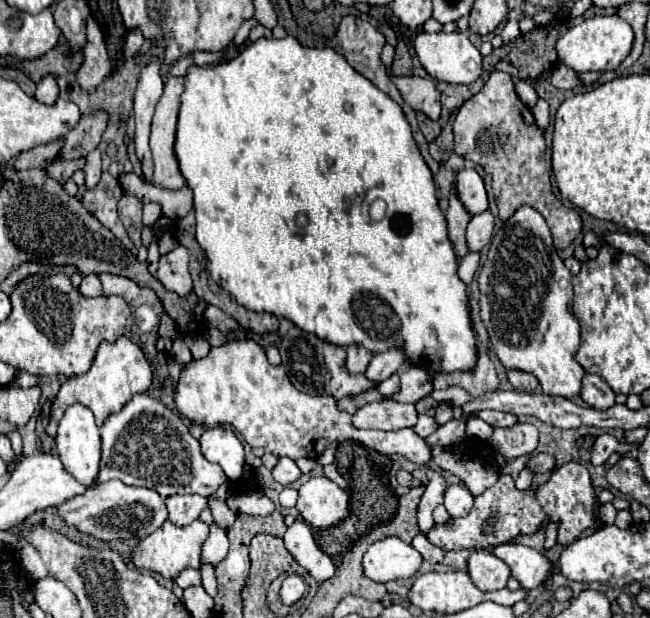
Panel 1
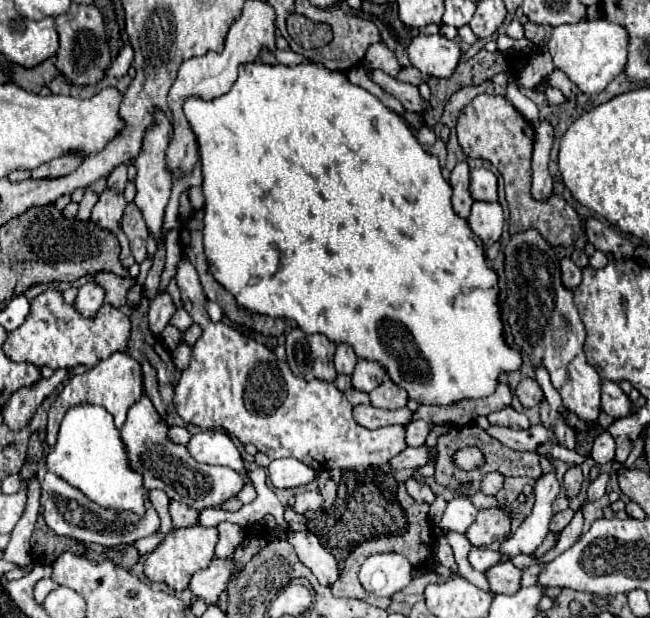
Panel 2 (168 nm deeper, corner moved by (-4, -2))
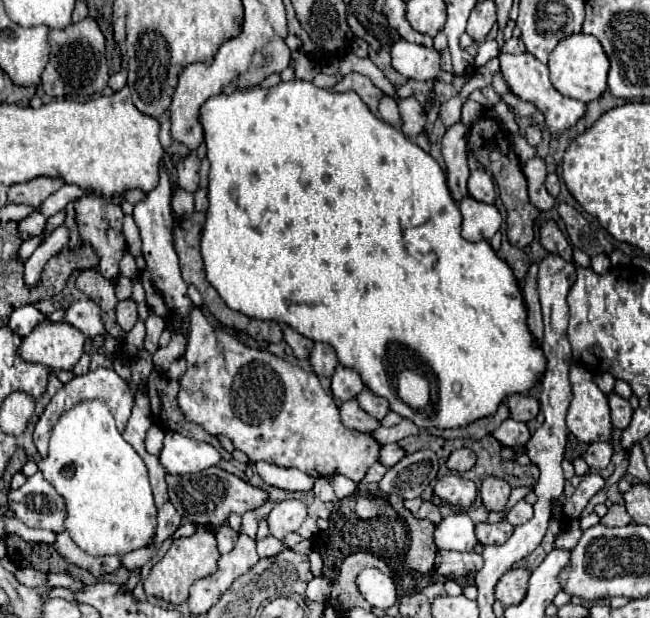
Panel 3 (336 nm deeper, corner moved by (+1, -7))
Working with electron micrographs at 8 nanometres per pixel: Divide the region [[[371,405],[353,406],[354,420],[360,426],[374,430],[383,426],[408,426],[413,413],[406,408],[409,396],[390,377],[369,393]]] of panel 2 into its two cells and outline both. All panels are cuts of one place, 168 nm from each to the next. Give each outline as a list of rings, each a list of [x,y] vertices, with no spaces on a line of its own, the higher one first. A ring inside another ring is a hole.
[[[386,377],[378,388],[374,388],[369,393],[369,397],[371,405],[376,408],[391,410],[405,408],[409,399],[408,391],[398,386],[398,384],[395,384],[395,382],[392,382],[390,377]]]
[[[373,405],[353,406],[354,420],[360,426],[374,430],[383,426],[401,425],[408,426],[412,421],[413,413],[408,408],[396,410],[376,408]]]

